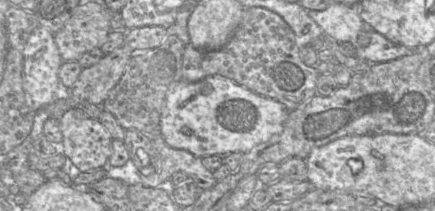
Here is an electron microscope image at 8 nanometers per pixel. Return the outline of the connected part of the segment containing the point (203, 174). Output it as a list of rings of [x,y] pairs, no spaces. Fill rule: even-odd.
[[[159,130],[155,134],[145,135],[152,141],[154,157],[150,159],[151,165],[139,171],[142,185],[156,188],[168,179],[171,180],[172,175],[177,172],[187,173],[200,190],[216,185],[213,172],[203,165],[201,158],[186,150],[170,147]]]

